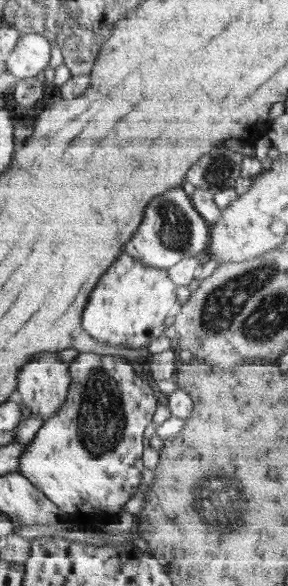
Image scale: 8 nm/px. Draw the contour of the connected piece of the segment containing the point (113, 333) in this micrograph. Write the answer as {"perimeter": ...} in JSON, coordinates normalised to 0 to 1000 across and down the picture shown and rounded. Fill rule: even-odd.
{"perimeter":[[[427,430],[323,493],[288,536],[292,563],[378,589],[455,596],[514,590],[514,584],[566,572],[569,546],[611,522],[611,493],[580,459],[510,454]]]}

